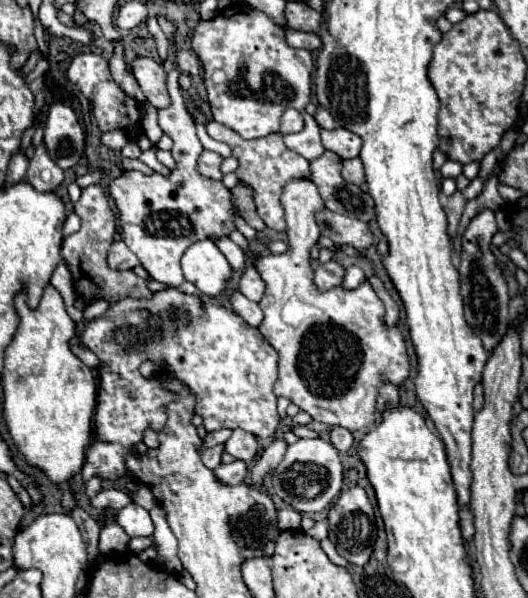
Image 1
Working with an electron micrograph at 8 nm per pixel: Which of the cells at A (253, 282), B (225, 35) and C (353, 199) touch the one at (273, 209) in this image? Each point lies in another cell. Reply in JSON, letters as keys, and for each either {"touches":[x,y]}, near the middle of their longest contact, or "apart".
{"A":"apart","B":{"touches":[238,133]},"C":{"touches":[309,170]}}

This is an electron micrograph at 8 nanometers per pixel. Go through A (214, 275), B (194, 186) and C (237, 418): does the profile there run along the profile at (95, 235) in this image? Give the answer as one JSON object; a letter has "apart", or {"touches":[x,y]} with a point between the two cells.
{"A":"apart","B":{"touches":[109,196]},"C":{"touches":[133,298]}}

